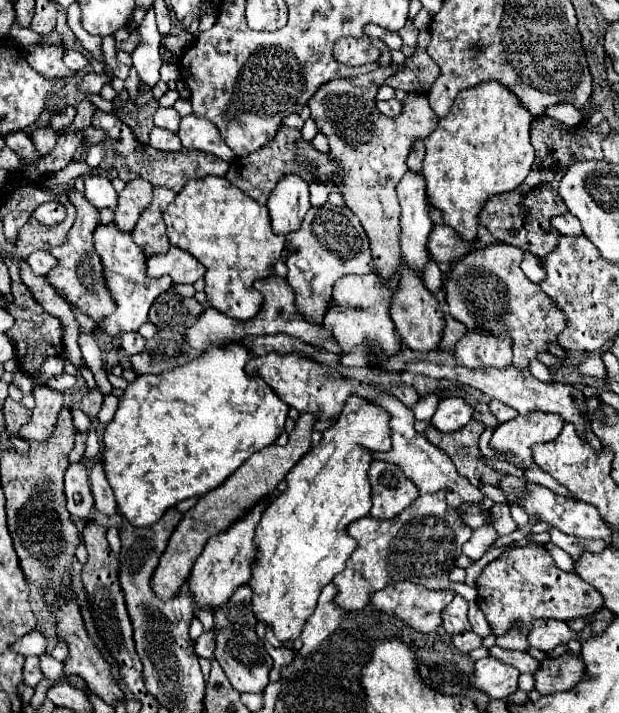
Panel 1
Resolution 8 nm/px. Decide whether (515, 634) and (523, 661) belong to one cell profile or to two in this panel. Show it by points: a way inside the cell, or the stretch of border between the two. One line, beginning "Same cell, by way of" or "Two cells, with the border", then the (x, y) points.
Two cells, with the border (495, 645), (497, 645), (497, 647), (501, 647), (501, 649), (528, 652)

